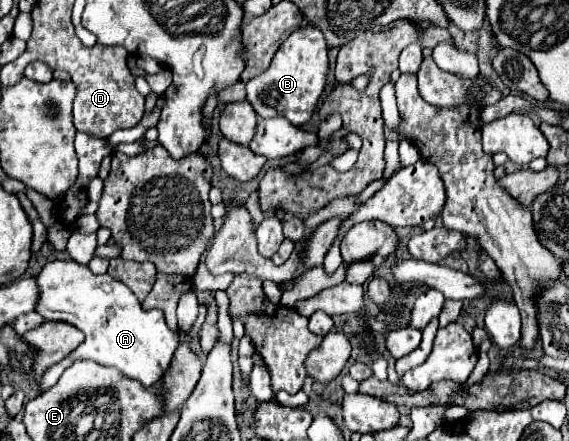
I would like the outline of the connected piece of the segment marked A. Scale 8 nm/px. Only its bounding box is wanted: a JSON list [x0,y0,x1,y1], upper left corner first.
[37,259,181,393]

